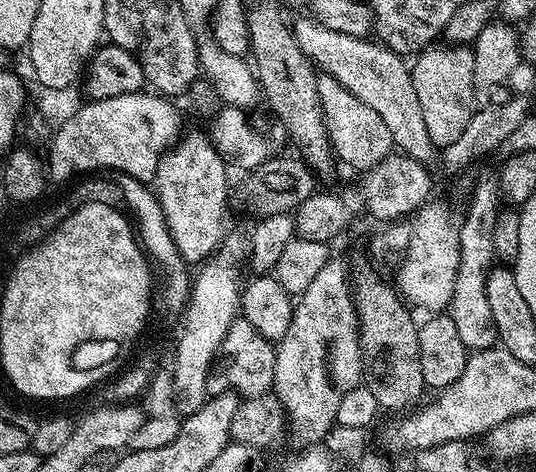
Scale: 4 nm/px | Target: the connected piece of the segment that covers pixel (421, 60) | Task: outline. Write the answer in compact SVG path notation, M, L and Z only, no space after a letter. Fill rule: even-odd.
M433 42L413 60L416 61L411 61L410 71L422 105L422 119L437 149L443 150L458 142L474 111L474 54L471 47L462 44Z

